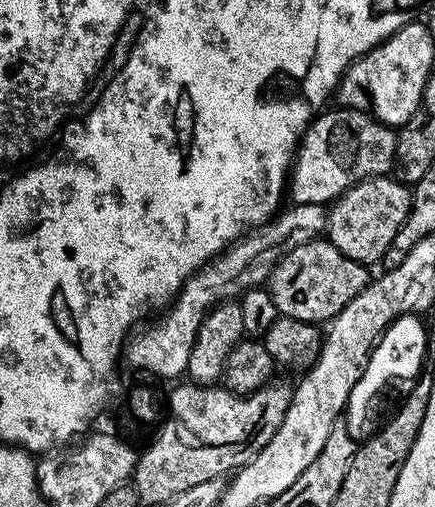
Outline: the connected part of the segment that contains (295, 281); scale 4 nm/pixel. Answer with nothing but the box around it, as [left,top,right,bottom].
[267,236,371,324]

